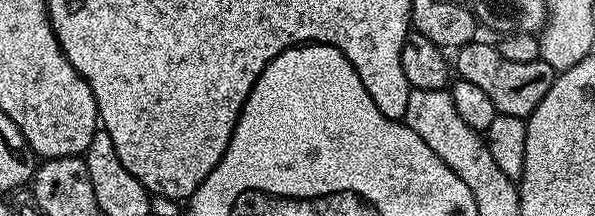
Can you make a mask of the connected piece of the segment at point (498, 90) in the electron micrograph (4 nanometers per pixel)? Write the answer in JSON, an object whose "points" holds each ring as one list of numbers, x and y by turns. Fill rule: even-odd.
{"points":[[483,41,467,43,459,48,455,55,454,71,459,78,470,81,470,85,478,85,478,89,482,89,482,93,486,93,486,97,494,101,497,113,523,120,527,120,528,116,534,113,534,109,538,109,542,97,550,93,550,85,554,85,558,74,542,58,534,61,506,61,499,46,492,44,491,47]]}

